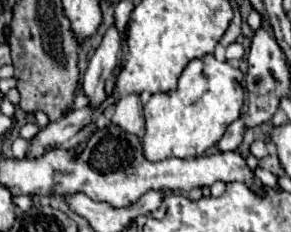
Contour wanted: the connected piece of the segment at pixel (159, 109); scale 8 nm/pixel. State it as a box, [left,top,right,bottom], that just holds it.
[144,55,244,161]

